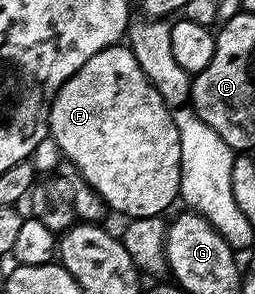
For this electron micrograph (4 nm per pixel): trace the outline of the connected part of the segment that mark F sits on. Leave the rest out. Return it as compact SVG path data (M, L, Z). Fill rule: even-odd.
M123 43L111 44L109 48L104 48L94 58L90 58L77 70L67 82L60 87L58 94L52 99L52 109L48 119L48 130L50 133L51 143L56 143L60 147L60 152L80 171L80 176L87 187L93 188L101 198L104 199L105 205L116 212L121 212L125 218L133 220L150 218L151 216L165 215L165 211L172 203L178 200L180 195L180 152L179 152L179 130L173 120L173 109L162 93L152 84L150 78L143 72L142 66L138 64L135 54L132 53L128 46Z

